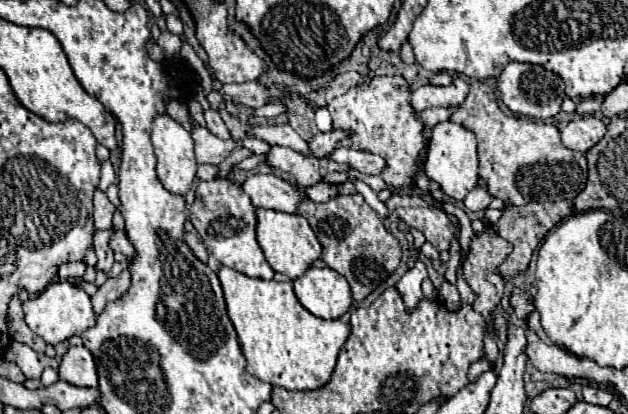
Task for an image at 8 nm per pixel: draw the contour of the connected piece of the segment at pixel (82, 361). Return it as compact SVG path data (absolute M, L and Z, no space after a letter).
M70 346L68 348L64 358L60 360L58 376L60 376L60 380L74 384L74 386L88 386L88 388L98 386L94 358L84 346Z

